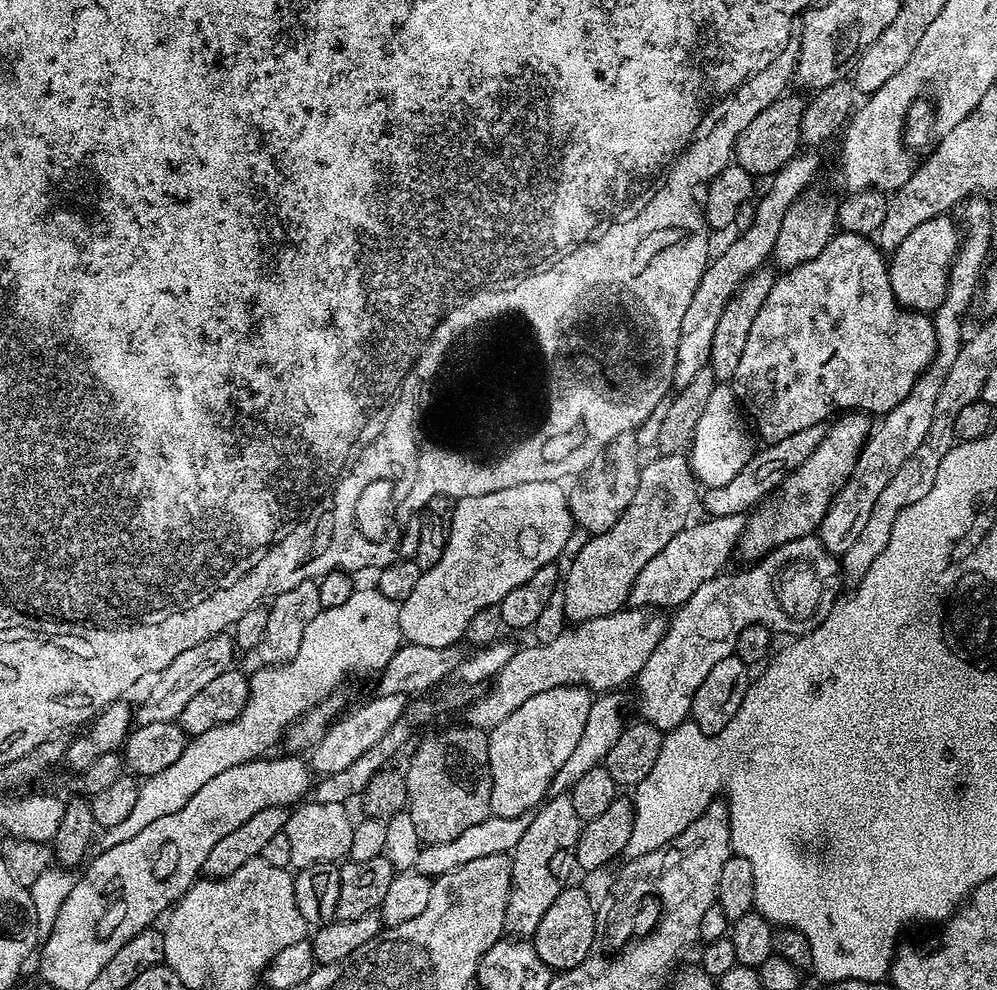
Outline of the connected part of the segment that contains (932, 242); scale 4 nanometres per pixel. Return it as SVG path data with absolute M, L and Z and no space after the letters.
M948 214L927 219L902 239L888 260L890 286L901 308L925 314L935 312L948 289L950 266L960 249L961 239L962 232L957 221Z

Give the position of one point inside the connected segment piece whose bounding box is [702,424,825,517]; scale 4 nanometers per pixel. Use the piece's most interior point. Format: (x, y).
(766, 471)

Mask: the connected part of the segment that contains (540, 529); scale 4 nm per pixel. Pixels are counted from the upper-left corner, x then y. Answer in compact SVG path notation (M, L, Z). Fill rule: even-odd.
M554 480L522 482L522 486L510 486L510 490L494 490L494 494L462 496L455 504L456 509L450 512L448 541L442 558L438 558L434 566L423 569L414 590L410 590L405 600L399 601L400 635L407 643L443 648L459 645L464 640L466 626L470 626L470 618L474 618L478 610L499 604L510 590L518 590L526 578L534 578L542 566L556 564L574 531L568 493Z

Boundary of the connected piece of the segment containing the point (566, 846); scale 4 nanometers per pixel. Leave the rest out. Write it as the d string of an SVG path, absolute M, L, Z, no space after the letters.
M571 795L552 796L535 809L530 826L526 826L526 834L522 834L522 842L518 842L510 856L512 877L504 927L513 937L530 938L534 935L538 922L542 922L542 914L546 914L554 898L569 887L571 880L568 879L576 868L576 847L581 827Z

